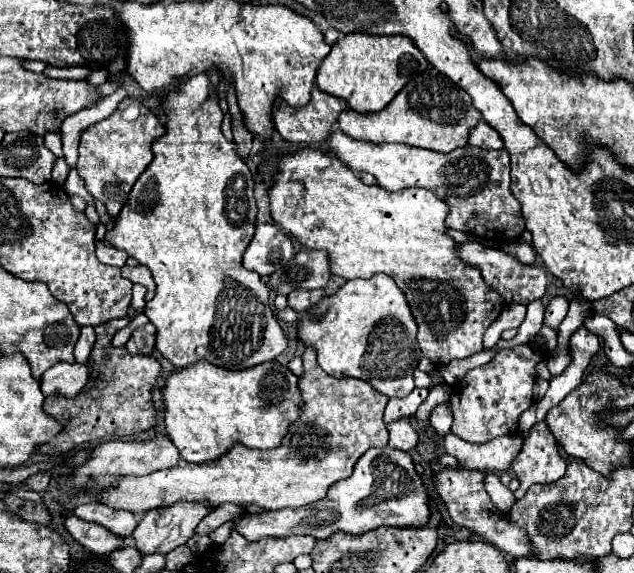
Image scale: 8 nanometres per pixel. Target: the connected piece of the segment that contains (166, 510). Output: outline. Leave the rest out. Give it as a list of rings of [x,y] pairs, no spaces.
[[[174,503],[170,507],[160,507],[154,511],[148,511],[144,515],[144,519],[138,523],[138,527],[134,529],[134,545],[140,553],[148,555],[148,553],[170,553],[172,549],[184,545],[192,535],[196,525],[210,513],[214,511],[214,507],[210,507],[210,503]]]

